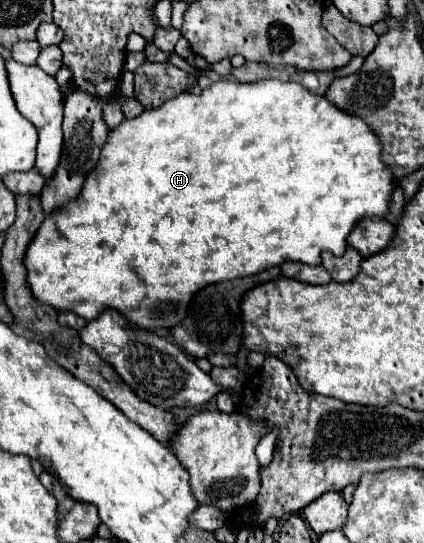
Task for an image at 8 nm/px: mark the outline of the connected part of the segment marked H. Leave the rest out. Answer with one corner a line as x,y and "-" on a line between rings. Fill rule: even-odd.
219,79
209,89
203,89
201,95
181,93
165,101
157,109
147,109
135,119
125,119
109,131
109,139
101,149
101,159
97,167
89,173
89,177
85,177
85,187
81,187
81,195
77,195
73,203
61,207
61,215
49,215
49,219
45,219
37,229
37,239
33,239
33,247
25,251
25,265
29,267
29,289
33,289
33,295
37,295
41,303
49,303
57,311
71,311
85,321
93,321
93,317
97,317
105,309
115,309
125,315
129,323
141,329
169,331
169,327
177,327
177,323
185,319
189,303
193,301
197,291
207,285
261,273
265,269
281,265
283,261
319,265
321,251
329,251
333,255
345,253
345,239
359,217
385,217
389,211
393,179
389,177
391,169
385,167
379,155
379,139
359,117
345,115
325,97
309,93
299,83
283,83
275,79
263,79
257,83
235,83
231,79

